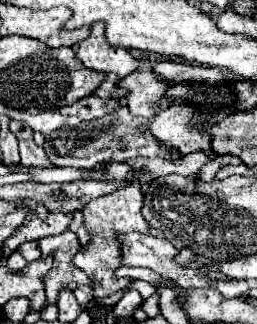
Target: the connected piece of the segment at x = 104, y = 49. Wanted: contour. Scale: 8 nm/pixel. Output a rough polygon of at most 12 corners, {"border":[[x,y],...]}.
{"border":[[103,23],[75,47],[85,67],[119,79],[139,67],[127,49],[105,39]]}

